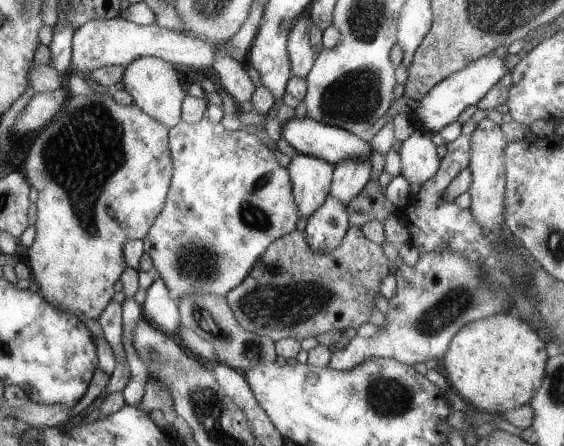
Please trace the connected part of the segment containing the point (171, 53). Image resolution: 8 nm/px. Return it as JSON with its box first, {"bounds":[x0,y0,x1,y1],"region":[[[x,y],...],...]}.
{"bounds":[71,16,214,76],"region":[[[118,16],[111,19],[94,19],[76,29],[71,68],[72,72],[83,76],[84,73],[103,66],[126,66],[143,56],[158,57],[169,63],[184,64],[208,73],[211,73],[214,64],[214,50],[207,41],[162,28],[157,24],[138,26]]]}

